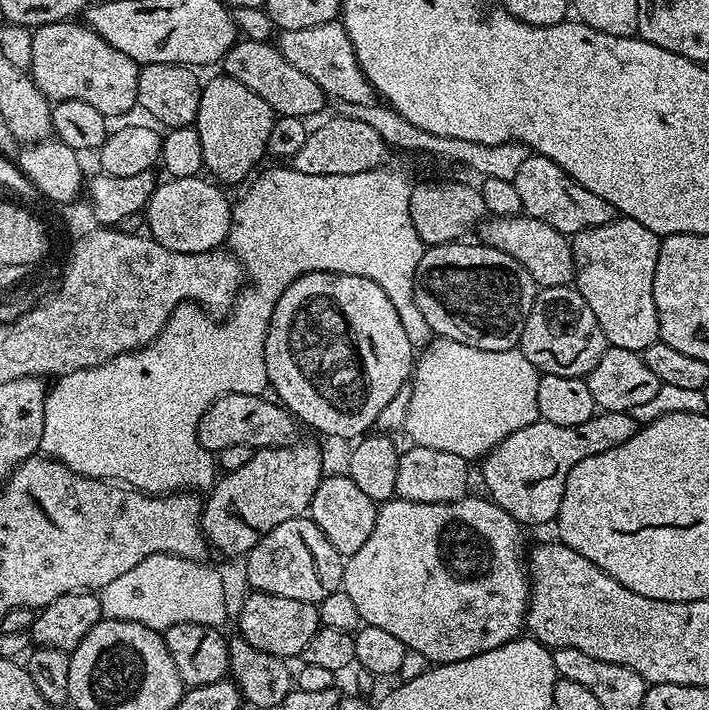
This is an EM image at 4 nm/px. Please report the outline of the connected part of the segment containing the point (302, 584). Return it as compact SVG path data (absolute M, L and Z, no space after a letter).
M307 515L295 516L270 530L246 553L244 576L248 579L248 588L266 594L278 594L278 598L294 598L298 602L319 606L323 600L330 598L330 594L341 591L344 583L345 557L330 546L330 538L318 530L318 526Z

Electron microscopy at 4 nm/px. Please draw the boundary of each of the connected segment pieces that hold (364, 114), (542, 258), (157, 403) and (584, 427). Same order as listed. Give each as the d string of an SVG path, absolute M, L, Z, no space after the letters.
M380 102L345 104L342 112L343 115L350 118L358 118L358 122L367 122L370 126L374 126L374 130L378 130L378 134L382 134L382 138L389 149L402 148L410 152L426 152L430 156L449 156L450 159L458 160L460 163L465 164L470 171L477 172L477 177L480 178L489 176L490 178L506 178L507 180L515 181L518 166L530 155L530 149L525 144L509 142L498 146L485 146L485 144L462 142L461 140L452 140L448 136L430 134L426 130L406 122L406 118L402 118L402 114L398 114L395 110Z
M488 216L478 225L479 243L490 246L494 250L502 250L502 254L510 254L514 262L526 269L532 280L540 288L553 288L563 284L571 285L576 279L574 254L569 237L554 230L546 222L533 216Z
M290 166L276 167L280 168L272 168L269 172L264 173L261 171L247 185L249 188L245 190L244 197L232 204L232 221L230 222L226 244L236 259L240 261L240 266L246 273L246 287L237 295L231 312L227 313L225 320L228 321L225 324L215 324L212 321L215 319L199 304L195 302L180 304L170 314L166 326L162 326L160 333L146 347L139 348L137 352L127 352L121 356L115 356L105 364L98 365L97 368L74 370L70 374L59 377L53 383L56 385L53 388L51 385L44 397L44 421L42 422L40 452L45 457L57 460L59 464L65 464L70 470L74 470L83 476L89 476L95 480L119 482L136 489L137 492L146 492L149 496L162 496L185 490L200 490L196 488L211 489L218 479L218 465L213 453L207 452L196 438L198 422L202 418L202 414L206 414L208 407L218 398L230 394L258 396L265 391L263 388L269 387L266 358L264 357L268 323L274 314L274 306L278 302L282 290L286 290L286 286L290 282L294 282L299 276L307 272L337 272L338 274L358 274L358 278L370 278L370 282L374 282L378 286L382 286L382 290L386 290L386 298L390 298L394 310L398 310L398 322L402 322L402 330L406 330L406 338L410 338L413 349L423 350L432 343L434 333L430 330L426 318L422 318L422 310L418 310L418 302L414 300L414 278L418 270L418 262L422 258L426 245L418 238L418 230L414 230L414 226L410 222L410 210L408 209L410 194L412 193L410 180L407 180L398 169L388 168L389 166L362 170L361 173L356 174L330 174L329 176L298 174L298 170L294 170Z
M600 410L586 422L578 422L578 426L554 426L554 422L537 418L530 422L530 426L514 430L514 434L498 442L498 446L483 457L483 491L521 526L551 525L560 509L570 470L574 470L582 458L614 450L614 446L622 446L622 442L634 438L637 427L630 412Z

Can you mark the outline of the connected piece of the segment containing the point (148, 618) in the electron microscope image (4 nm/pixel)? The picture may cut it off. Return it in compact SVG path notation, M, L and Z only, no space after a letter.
M150 554L150 558L142 558L138 566L126 570L126 574L121 574L119 578L114 578L114 582L99 589L98 595L103 619L138 622L161 634L170 626L178 626L182 622L220 628L228 616L228 592L224 589L223 578L208 565L208 562L187 560L174 554Z

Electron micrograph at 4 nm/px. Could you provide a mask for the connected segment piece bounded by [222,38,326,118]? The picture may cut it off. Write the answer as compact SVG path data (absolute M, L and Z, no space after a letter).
M237 39L232 49L225 54L222 61L223 75L234 78L238 82L245 84L262 102L266 102L276 116L298 116L309 118L315 112L320 112L326 103L326 97L322 86L314 82L302 70L297 70L295 66L290 66L286 58L276 49L275 43L262 40Z

